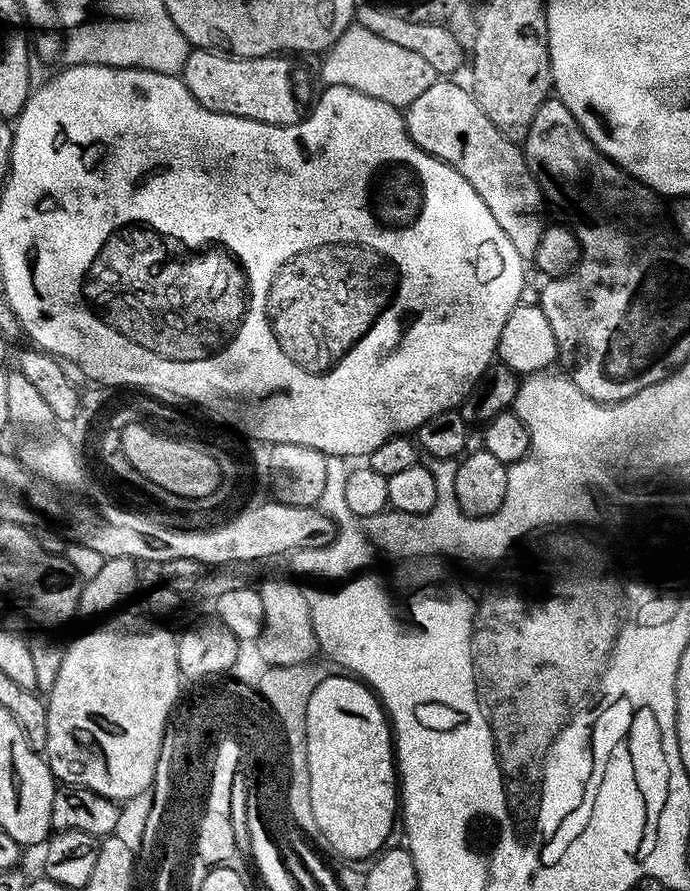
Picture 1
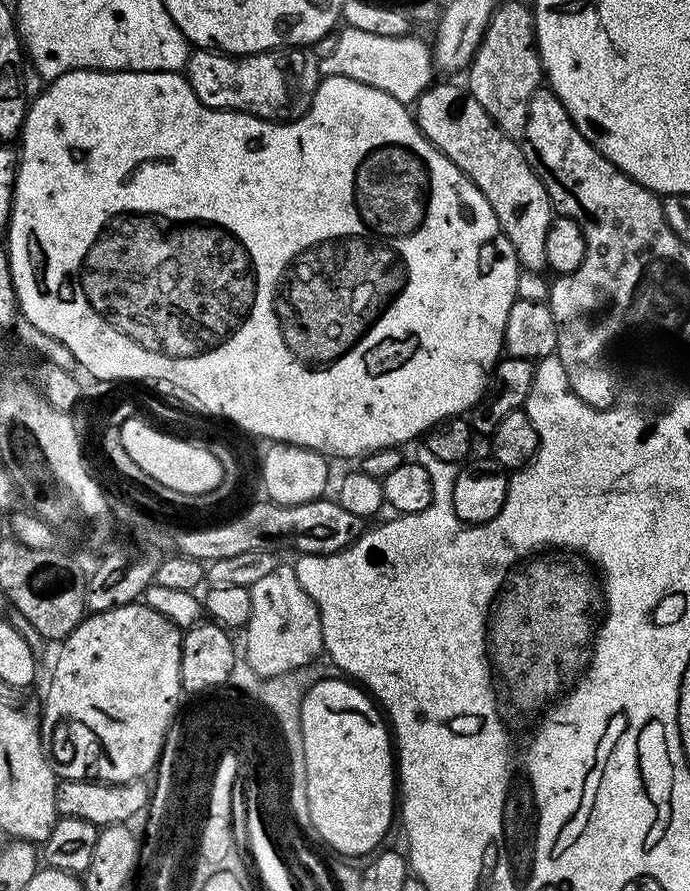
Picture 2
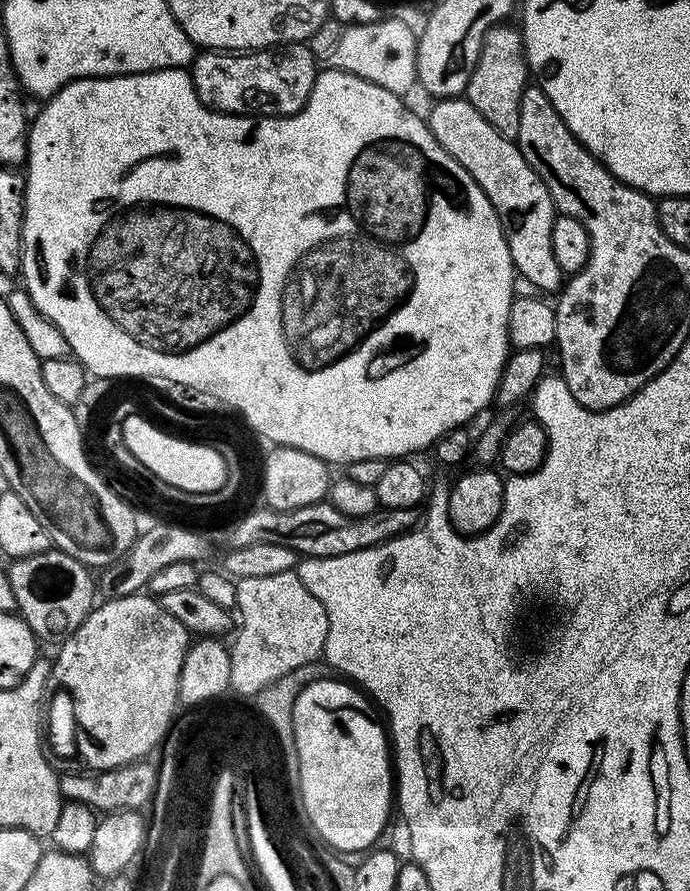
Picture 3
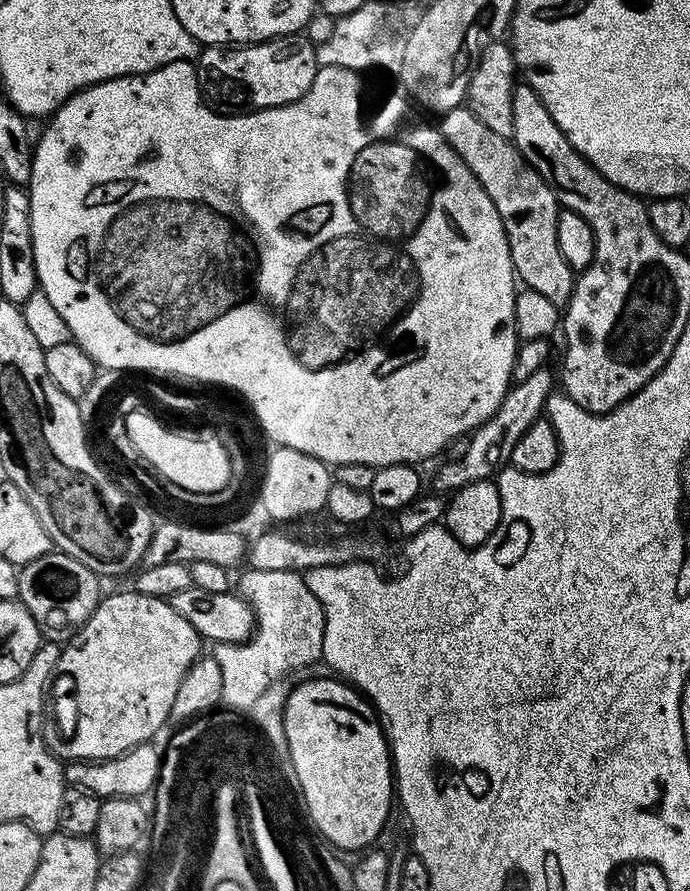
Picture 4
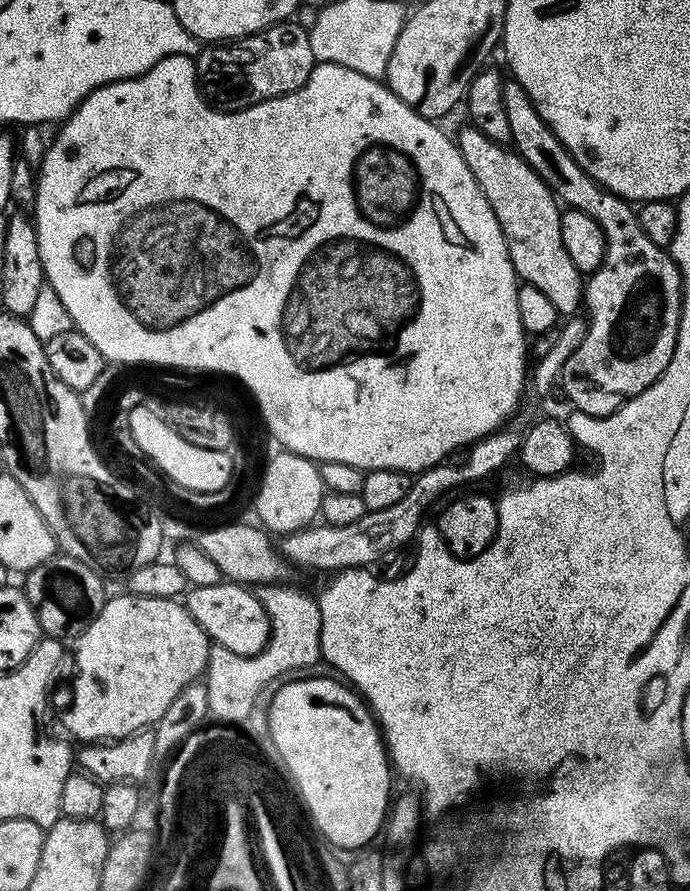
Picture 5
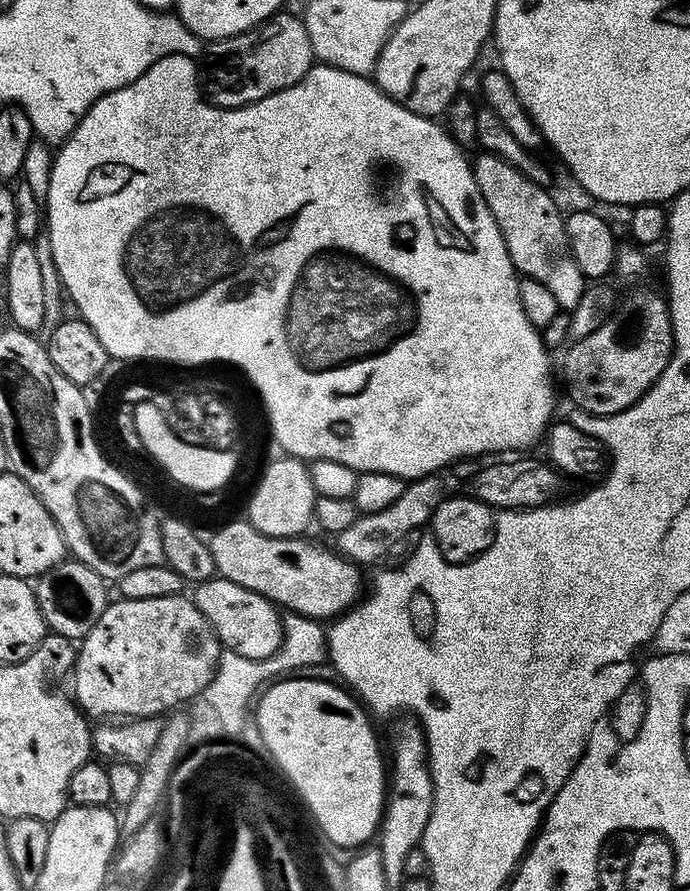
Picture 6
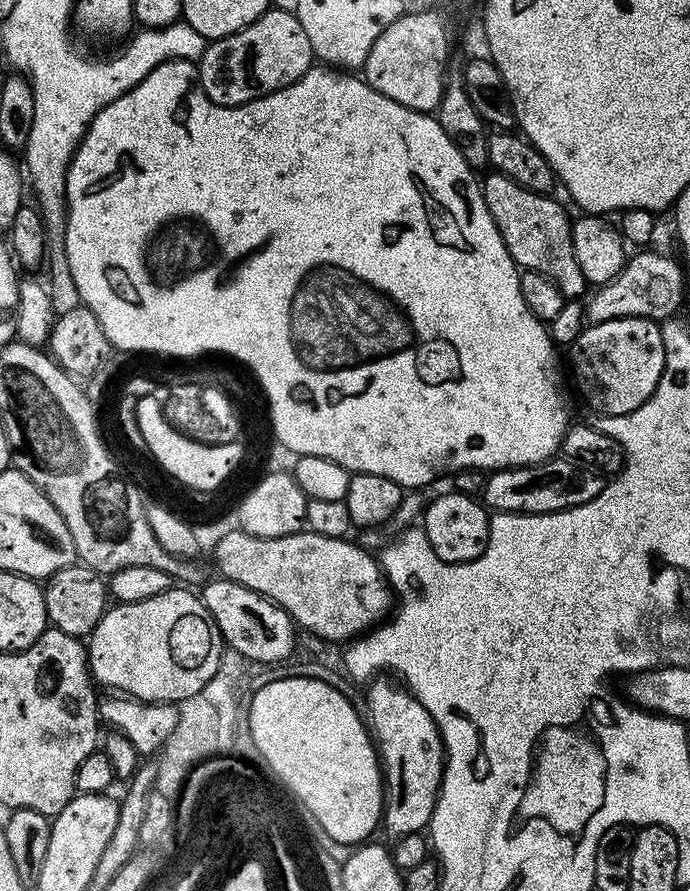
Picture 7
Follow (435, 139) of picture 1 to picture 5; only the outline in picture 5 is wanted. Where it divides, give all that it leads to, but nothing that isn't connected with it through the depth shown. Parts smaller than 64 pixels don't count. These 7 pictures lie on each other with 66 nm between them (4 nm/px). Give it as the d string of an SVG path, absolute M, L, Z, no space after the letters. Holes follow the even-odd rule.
M465 126L460 136L455 137L455 142L460 148L462 158L466 158L466 166L470 166L470 174L474 174L486 202L490 202L490 210L494 210L494 218L498 218L498 226L502 226L502 234L506 238L506 250L510 254L510 262L514 266L517 277L523 283L535 286L554 305L557 317L571 318L577 315L582 308L586 280L578 270L578 266L574 266L574 261L562 242L562 222L560 221L562 208L556 195L515 150L502 144L495 144L478 129Z

